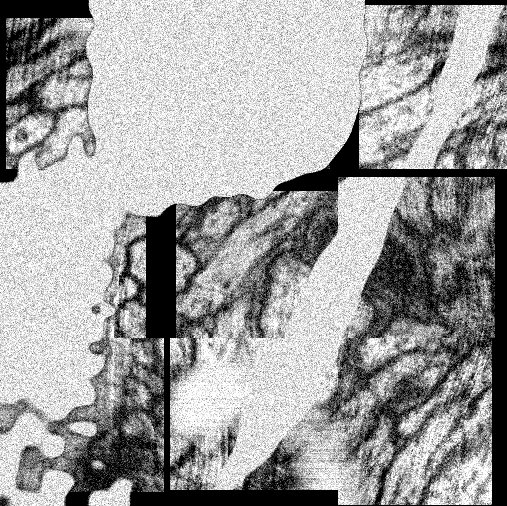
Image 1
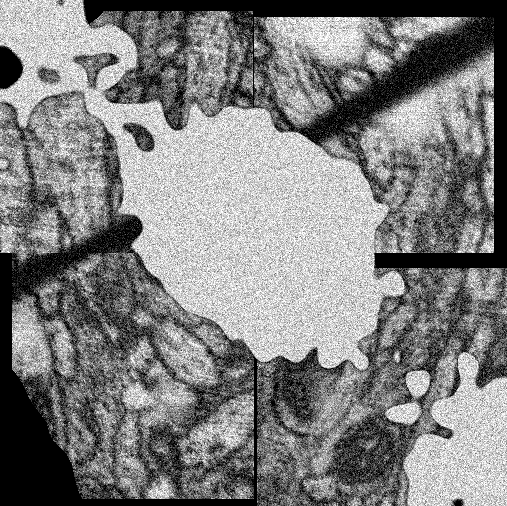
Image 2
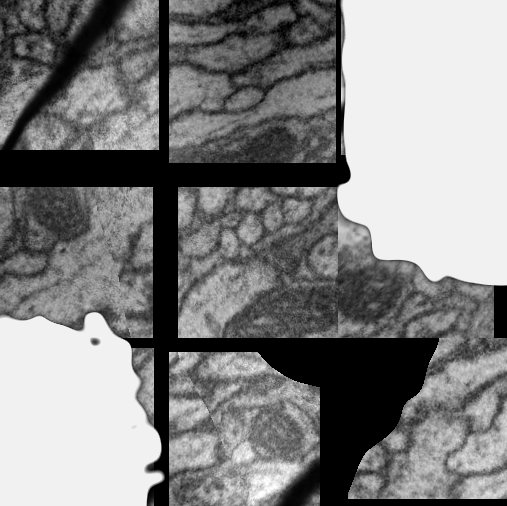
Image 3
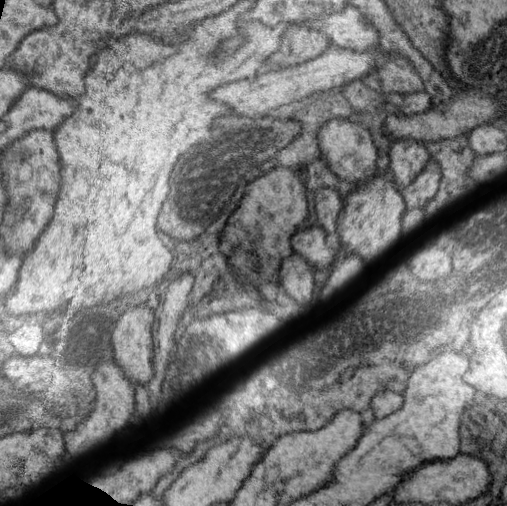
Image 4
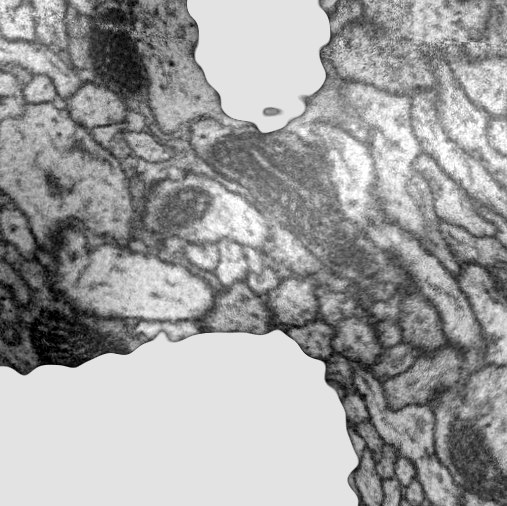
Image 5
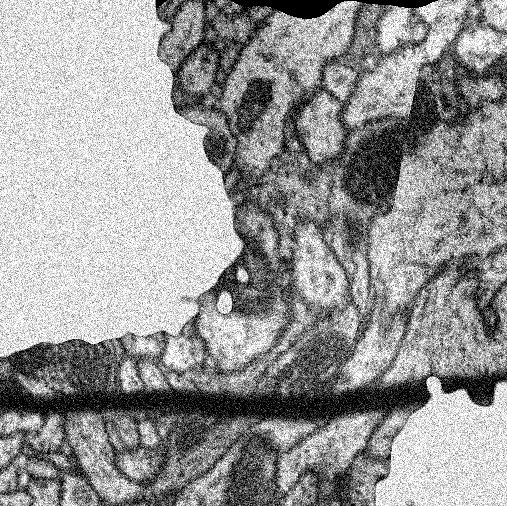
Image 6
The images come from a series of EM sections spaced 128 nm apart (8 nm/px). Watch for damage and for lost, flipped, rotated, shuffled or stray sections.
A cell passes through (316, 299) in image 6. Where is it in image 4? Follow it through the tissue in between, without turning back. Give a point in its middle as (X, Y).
(174, 297)

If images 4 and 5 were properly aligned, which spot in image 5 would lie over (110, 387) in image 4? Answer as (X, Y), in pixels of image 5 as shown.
(82, 78)

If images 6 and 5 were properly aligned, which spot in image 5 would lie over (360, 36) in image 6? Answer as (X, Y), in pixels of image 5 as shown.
(8, 58)

